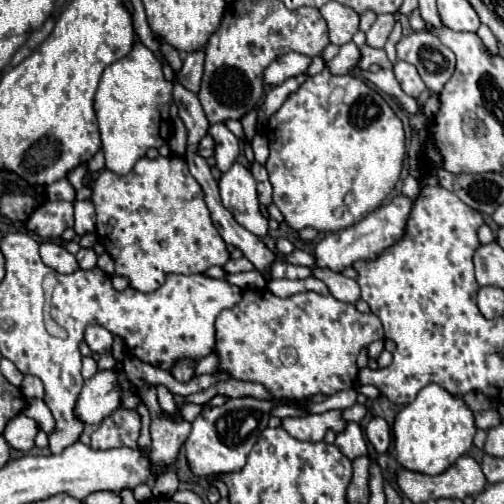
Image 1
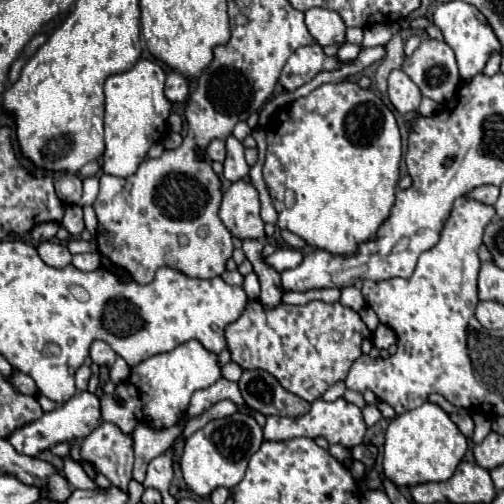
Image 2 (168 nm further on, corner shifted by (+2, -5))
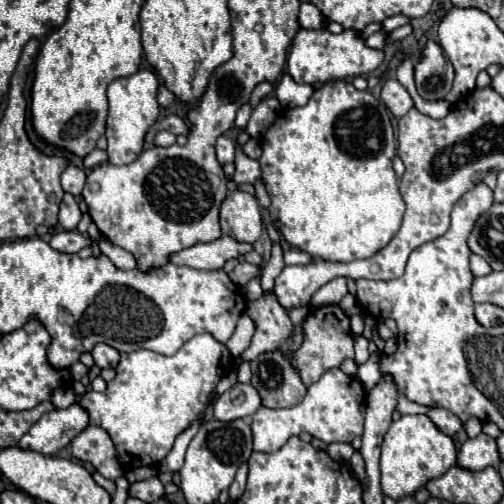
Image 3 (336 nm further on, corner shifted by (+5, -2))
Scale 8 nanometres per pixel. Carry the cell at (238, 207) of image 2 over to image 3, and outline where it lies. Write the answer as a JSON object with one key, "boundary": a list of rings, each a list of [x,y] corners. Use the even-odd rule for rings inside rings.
{"boundary":[[[233,191],[221,205],[221,231],[239,243],[255,243],[263,232],[259,203],[245,191]]]}

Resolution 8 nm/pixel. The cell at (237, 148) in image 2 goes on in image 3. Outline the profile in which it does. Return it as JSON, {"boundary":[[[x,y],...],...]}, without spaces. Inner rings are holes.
{"boundary":[[[241,147],[237,149],[237,157],[235,157],[235,175],[233,175],[233,181],[237,185],[241,183],[255,183],[261,179],[261,171],[259,171],[259,161],[247,157]]]}

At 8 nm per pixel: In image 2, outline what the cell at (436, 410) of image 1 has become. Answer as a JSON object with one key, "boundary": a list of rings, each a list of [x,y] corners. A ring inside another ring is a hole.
{"boundary":[[[426,400],[422,406],[396,416],[388,424],[384,440],[384,474],[396,486],[444,482],[454,474],[466,448],[468,440],[452,418],[438,404]]]}

